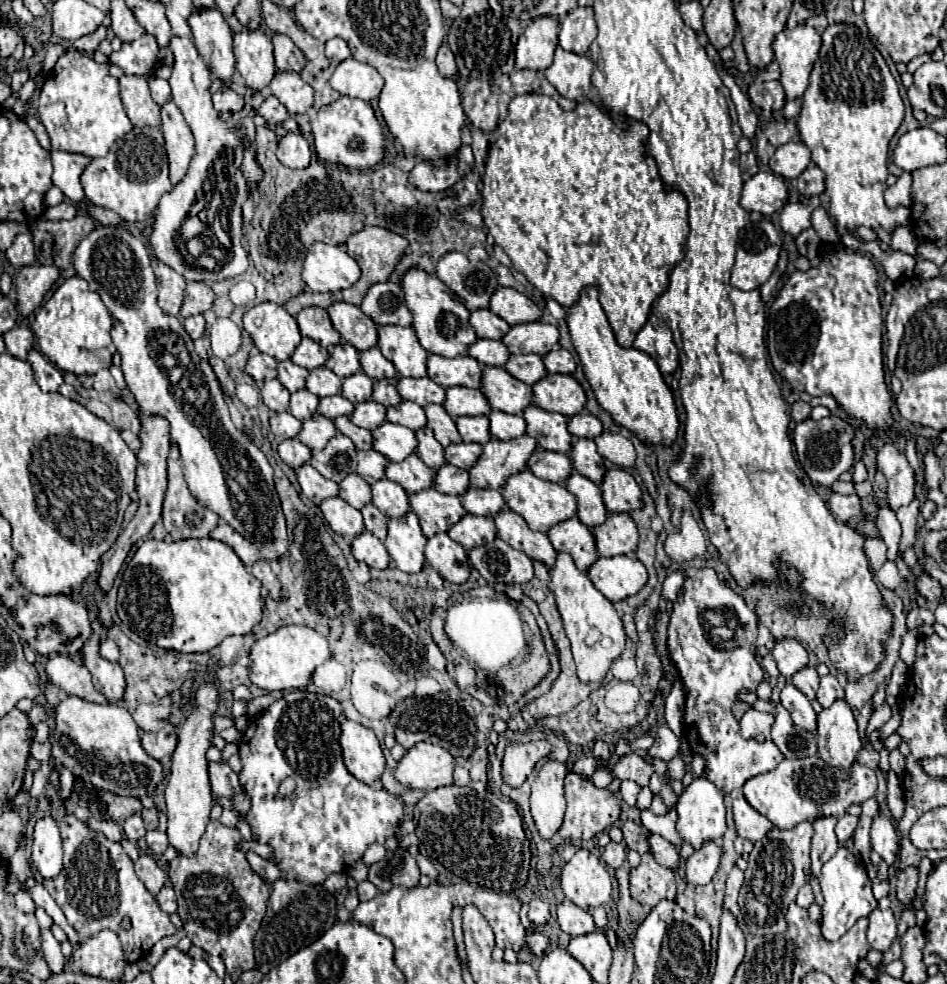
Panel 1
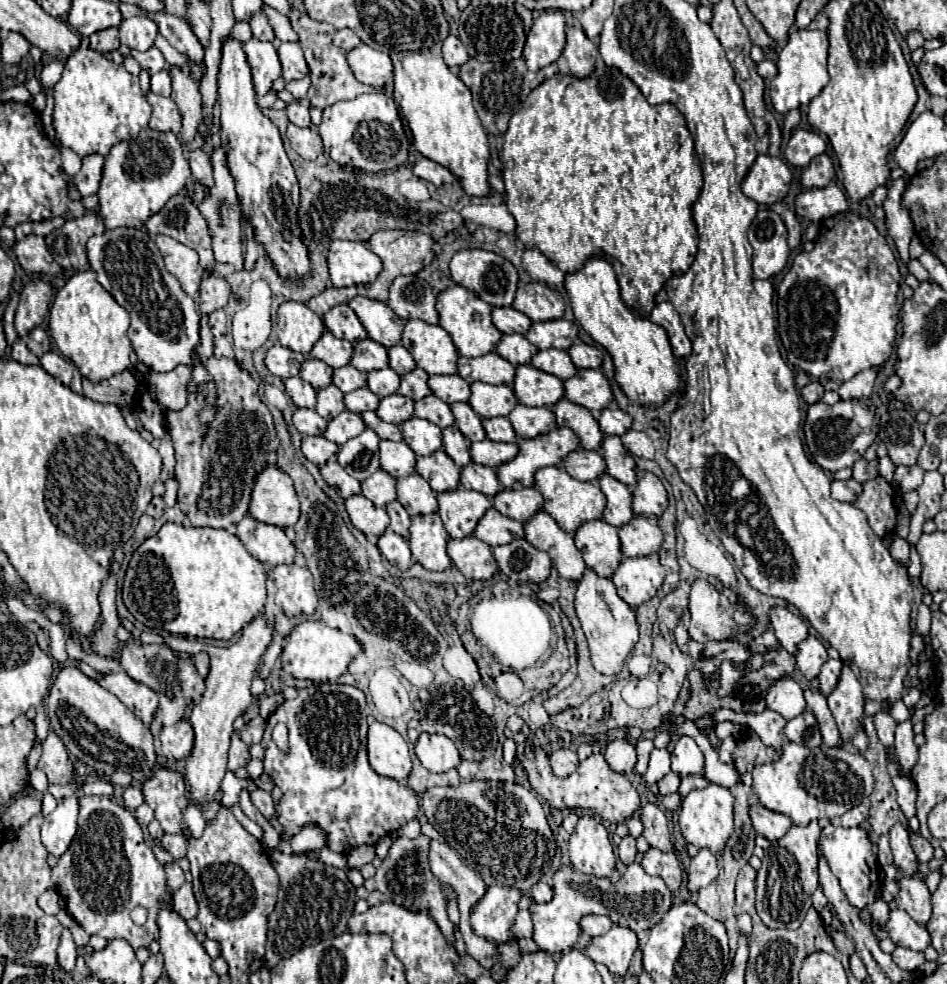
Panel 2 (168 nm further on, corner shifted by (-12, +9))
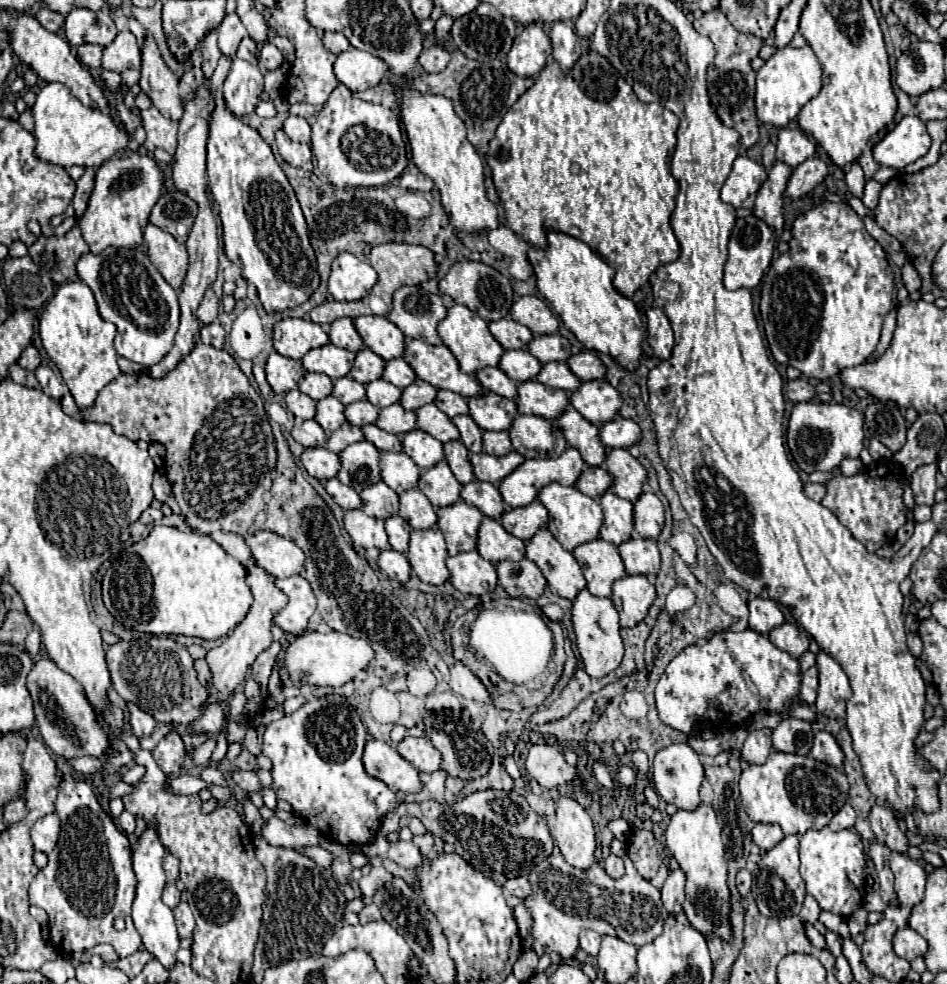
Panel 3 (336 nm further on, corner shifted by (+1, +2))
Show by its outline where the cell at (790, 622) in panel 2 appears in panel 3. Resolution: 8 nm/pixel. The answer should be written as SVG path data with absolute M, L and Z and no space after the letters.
M752 596L748 600L748 620L750 620L750 628L754 628L756 632L768 634L770 628L776 628L778 624L782 624L784 614L780 612L778 604L770 598L760 598L760 596Z

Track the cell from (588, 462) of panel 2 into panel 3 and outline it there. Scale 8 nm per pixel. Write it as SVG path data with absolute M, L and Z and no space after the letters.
M590 466L584 468L582 476L576 482L576 488L582 494L594 498L600 498L606 490L610 490L610 486L612 486L612 476L604 468L590 468Z

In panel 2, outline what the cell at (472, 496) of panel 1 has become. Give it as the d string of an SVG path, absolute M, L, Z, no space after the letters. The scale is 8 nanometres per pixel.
M525 487L525 489L501 489L497 495L493 495L493 507L515 519L515 521L527 521L531 513L541 509L543 497L535 487Z

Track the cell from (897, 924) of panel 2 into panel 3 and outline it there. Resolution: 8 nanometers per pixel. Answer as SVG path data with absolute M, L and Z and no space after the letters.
M904 928L894 936L894 952L904 960L914 960L928 952L928 942L912 928Z

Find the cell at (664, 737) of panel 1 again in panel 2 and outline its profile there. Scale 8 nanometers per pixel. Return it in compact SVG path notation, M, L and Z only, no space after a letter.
M679 737L671 751L671 769L681 777L697 773L703 775L703 753L691 737Z

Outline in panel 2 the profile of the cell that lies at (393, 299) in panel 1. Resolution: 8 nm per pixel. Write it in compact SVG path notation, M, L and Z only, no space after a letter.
M407 275L407 277L397 277L391 283L387 305L403 321L421 319L435 325L439 321L435 311L435 301L437 295L427 281L423 281L417 275Z

